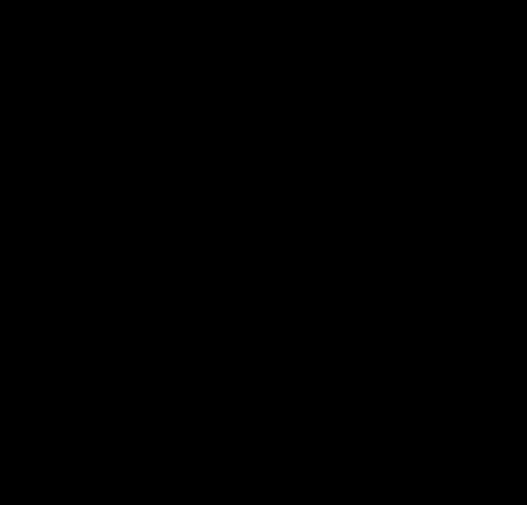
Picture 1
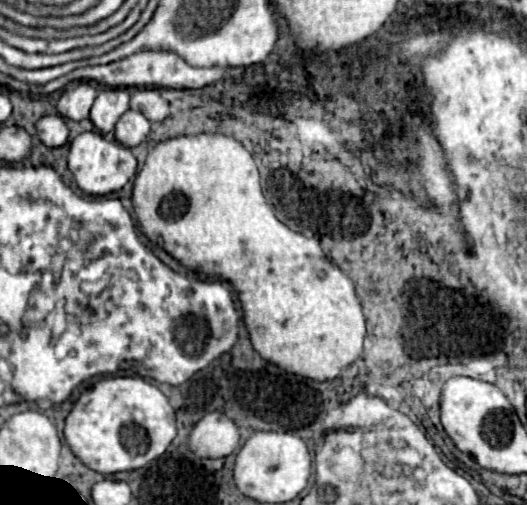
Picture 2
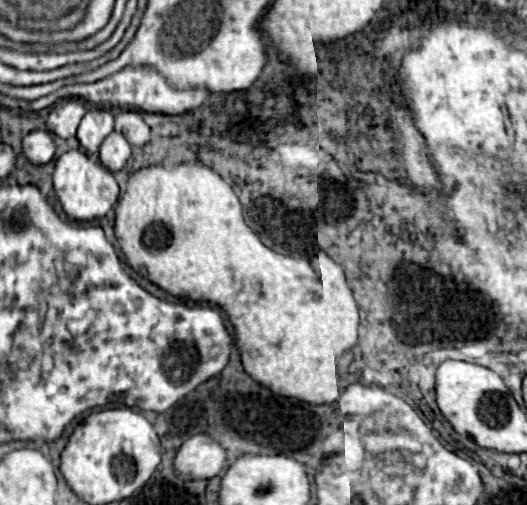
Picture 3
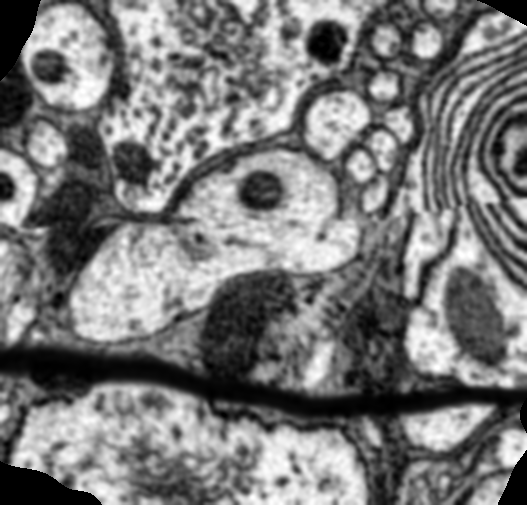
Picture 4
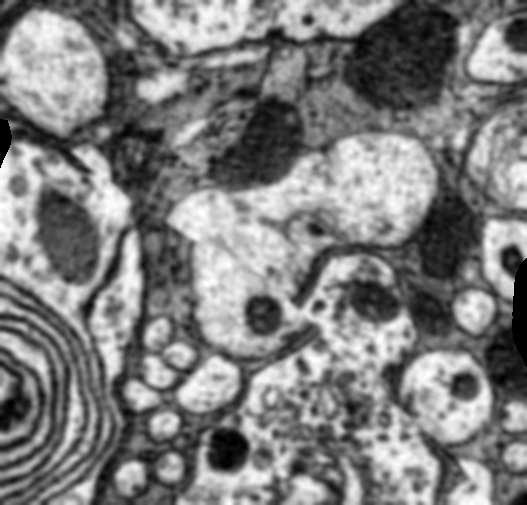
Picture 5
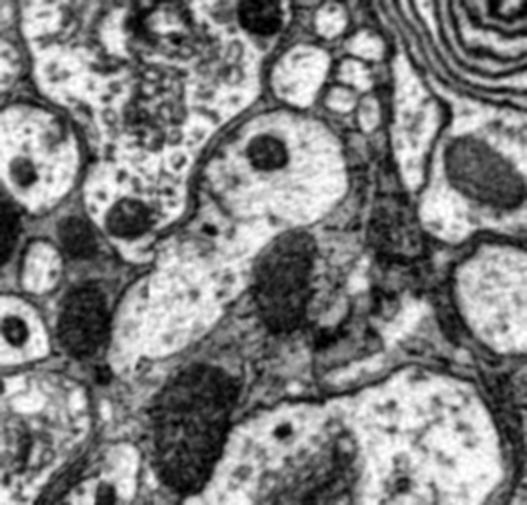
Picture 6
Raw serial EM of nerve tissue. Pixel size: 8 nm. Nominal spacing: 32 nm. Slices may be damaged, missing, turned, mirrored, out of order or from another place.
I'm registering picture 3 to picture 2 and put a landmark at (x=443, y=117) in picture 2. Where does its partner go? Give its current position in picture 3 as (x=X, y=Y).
(x=426, y=110)

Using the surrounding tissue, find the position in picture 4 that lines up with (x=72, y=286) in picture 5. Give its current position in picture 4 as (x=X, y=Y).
(x=473, y=274)

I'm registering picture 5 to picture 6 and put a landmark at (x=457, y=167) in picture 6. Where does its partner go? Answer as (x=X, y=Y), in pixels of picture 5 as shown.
(x=86, y=246)

